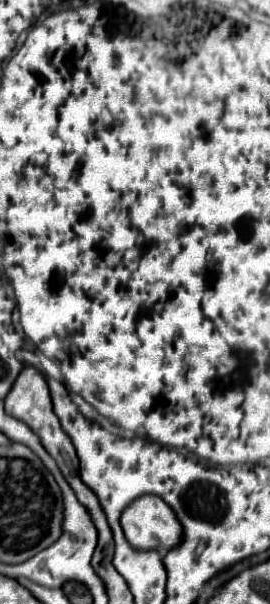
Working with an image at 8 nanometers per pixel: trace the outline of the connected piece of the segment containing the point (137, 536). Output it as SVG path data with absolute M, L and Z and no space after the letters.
M153 494L135 498L135 502L123 510L119 522L127 542L137 550L171 550L171 546L179 544L179 538L183 536L175 512Z

